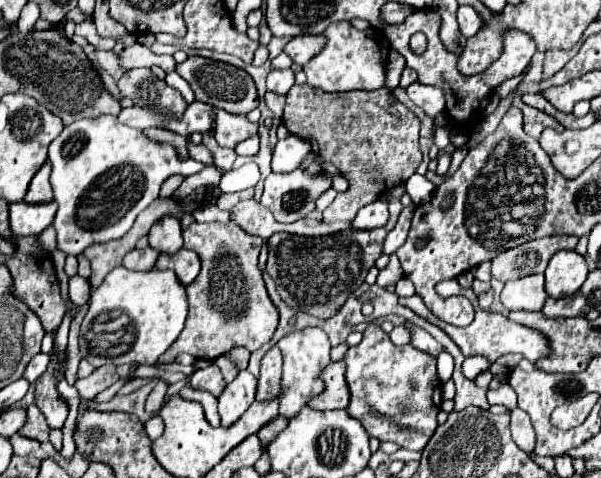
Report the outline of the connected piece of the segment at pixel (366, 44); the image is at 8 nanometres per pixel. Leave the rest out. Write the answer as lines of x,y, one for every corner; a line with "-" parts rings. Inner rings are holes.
348,22
330,24
324,36
328,38
324,50
304,64
308,84
324,92
348,92
348,90
378,90
386,80
386,60
390,44
382,30
356,30

